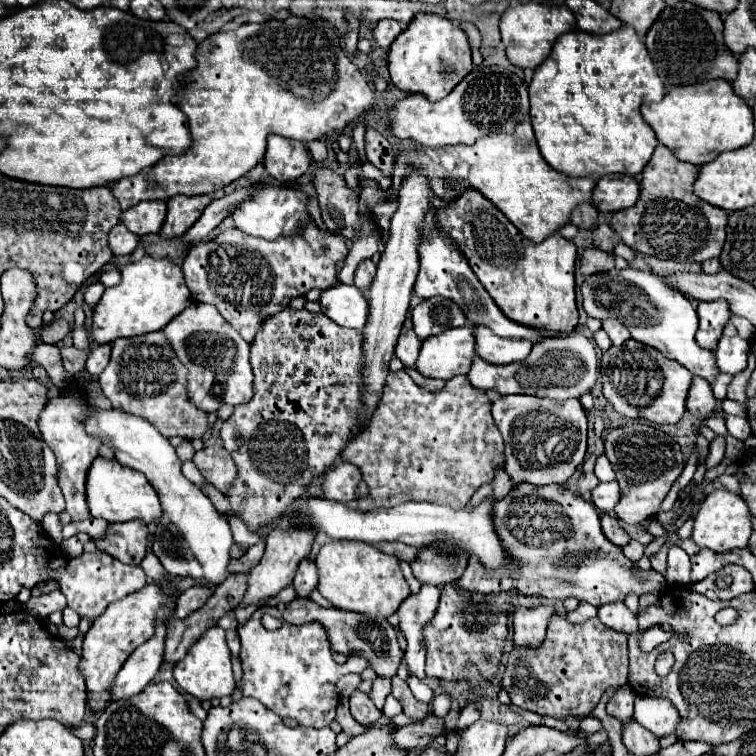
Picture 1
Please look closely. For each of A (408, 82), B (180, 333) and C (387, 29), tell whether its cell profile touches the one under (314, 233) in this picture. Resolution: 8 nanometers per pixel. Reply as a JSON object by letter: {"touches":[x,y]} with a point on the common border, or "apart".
{"A":"apart","B":{"touches":[223,318]},"C":"apart"}

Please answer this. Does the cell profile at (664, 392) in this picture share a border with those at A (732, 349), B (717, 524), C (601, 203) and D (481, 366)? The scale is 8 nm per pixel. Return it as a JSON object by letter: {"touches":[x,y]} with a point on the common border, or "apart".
{"A":"apart","B":"apart","C":"apart","D":{"touches":[599,364]}}

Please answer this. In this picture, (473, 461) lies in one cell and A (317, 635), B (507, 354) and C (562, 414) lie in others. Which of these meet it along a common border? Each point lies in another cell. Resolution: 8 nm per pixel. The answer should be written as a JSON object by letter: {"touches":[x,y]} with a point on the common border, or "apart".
{"A":"apart","B":"apart","C":{"touches":[500,433]}}

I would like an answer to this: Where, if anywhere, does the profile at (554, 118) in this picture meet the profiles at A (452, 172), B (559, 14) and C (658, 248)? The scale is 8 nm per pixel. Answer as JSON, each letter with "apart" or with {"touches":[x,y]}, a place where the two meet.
{"A":{"touches":[546,160]},"B":{"touches":[553,46]},"C":{"touches":[649,161]}}

